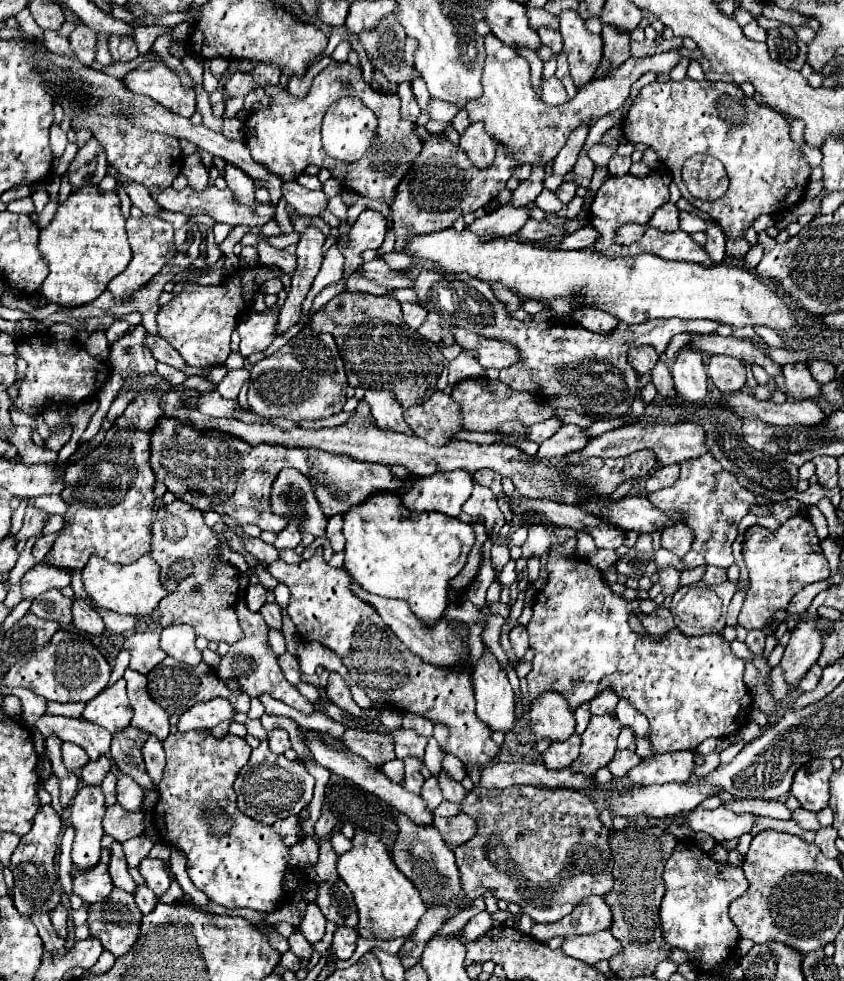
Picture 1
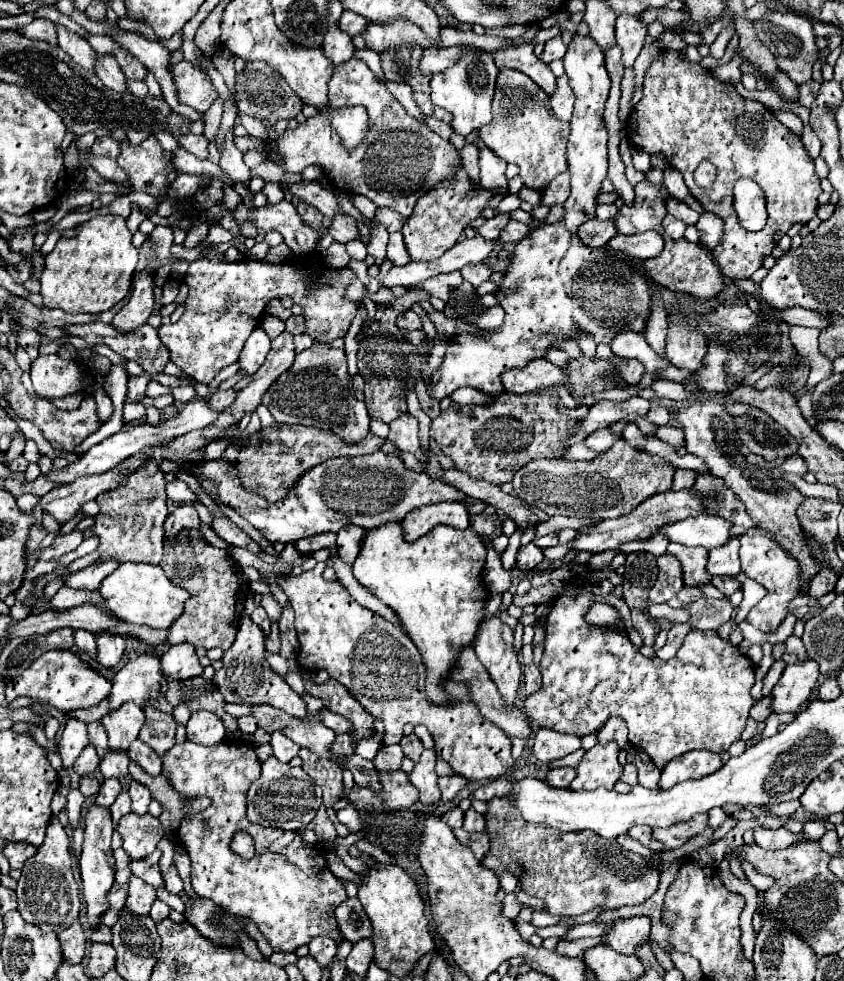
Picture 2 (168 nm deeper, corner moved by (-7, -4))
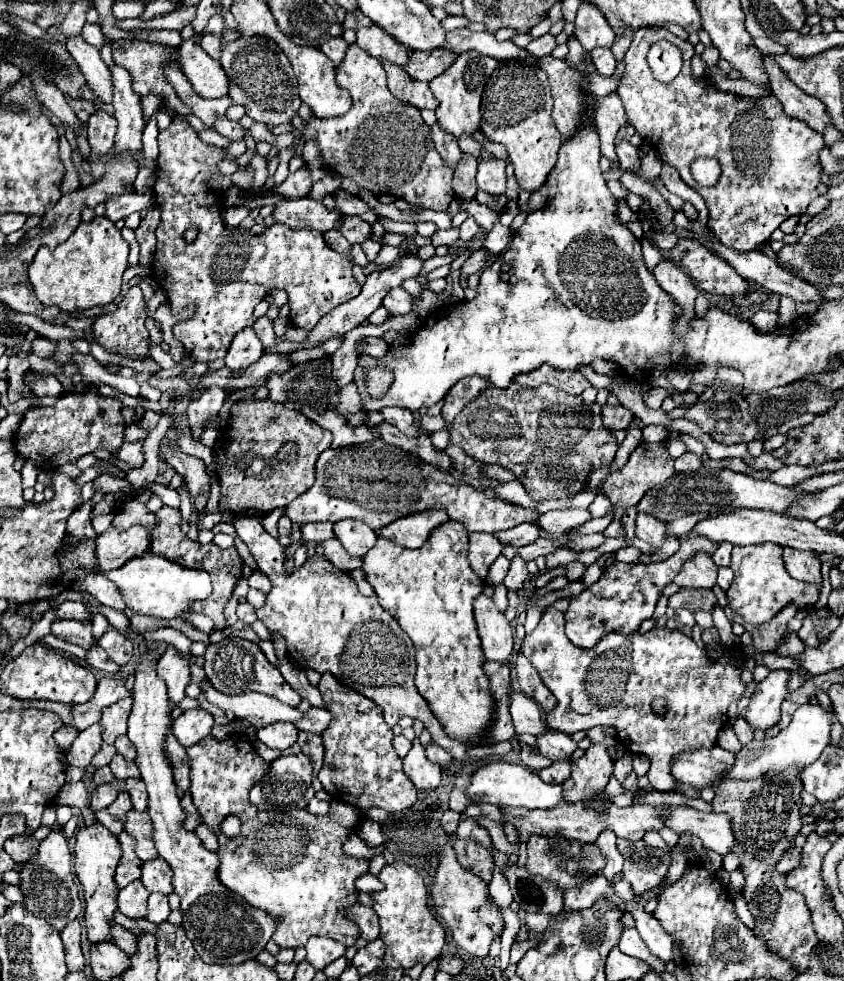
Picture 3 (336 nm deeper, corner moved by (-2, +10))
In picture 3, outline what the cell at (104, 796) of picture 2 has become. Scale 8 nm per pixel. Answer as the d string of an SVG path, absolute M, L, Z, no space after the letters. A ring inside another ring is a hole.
M101 784L93 790L91 794L91 810L101 810L107 808L117 796L117 790L111 784Z

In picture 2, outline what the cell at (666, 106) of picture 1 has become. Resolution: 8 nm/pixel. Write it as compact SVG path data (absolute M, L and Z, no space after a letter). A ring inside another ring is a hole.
M662 50L660 58L656 58L648 66L644 76L642 100L634 106L626 122L626 136L636 148L646 150L648 154L662 152L668 164L684 176L686 186L690 188L692 196L702 204L702 208L714 212L724 220L724 234L720 244L712 250L712 256L718 262L722 274L732 280L750 278L762 266L762 260L772 254L772 250L778 246L778 240L788 232L790 226L806 224L816 216L818 196L822 192L820 178L814 172L814 160L808 156L802 140L786 126L782 126L764 104L744 100L732 84L718 82L706 68L702 68L700 64L692 64L682 52ZM702 160L708 160L716 166L716 182L712 184L712 190L704 190L694 182L694 170ZM738 178L752 178L756 184L760 184L766 196L768 222L760 232L746 232L740 226L738 216L732 208L732 186Z

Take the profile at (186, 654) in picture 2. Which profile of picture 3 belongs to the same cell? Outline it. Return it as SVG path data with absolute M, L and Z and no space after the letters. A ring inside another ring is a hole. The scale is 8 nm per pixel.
M167 646L163 656L157 660L157 676L167 684L169 698L177 698L177 702L185 698L189 674L191 674L189 658L179 654L175 646Z

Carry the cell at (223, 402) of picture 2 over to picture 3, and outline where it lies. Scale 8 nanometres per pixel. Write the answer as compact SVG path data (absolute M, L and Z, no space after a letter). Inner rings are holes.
M205 388L197 398L189 402L187 416L189 416L189 426L193 430L193 438L199 438L199 424L207 420L207 416L215 416L215 412L221 410L225 402L225 394L221 388Z

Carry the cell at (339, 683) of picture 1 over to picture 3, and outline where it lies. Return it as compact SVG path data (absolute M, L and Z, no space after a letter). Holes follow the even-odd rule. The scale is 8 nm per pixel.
M321 674L317 684L325 700L327 710L333 714L331 724L323 732L325 744L325 764L319 772L323 788L345 804L359 810L363 808L383 808L387 812L399 812L417 800L417 790L403 772L403 762L393 750L393 732L383 720L383 712L369 698L343 686L333 674Z

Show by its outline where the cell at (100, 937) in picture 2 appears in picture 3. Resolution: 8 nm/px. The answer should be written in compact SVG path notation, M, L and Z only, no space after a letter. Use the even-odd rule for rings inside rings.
M113 922L111 935L115 945L119 946L128 956L137 952L137 937L121 925Z

